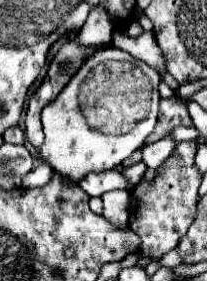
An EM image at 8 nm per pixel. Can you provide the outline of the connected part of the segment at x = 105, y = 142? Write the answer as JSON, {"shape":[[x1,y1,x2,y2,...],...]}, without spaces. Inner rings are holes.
{"shape":[[106,47,90,53,90,57,82,63,82,67,76,71,70,83,60,91,60,95,42,109,42,125,46,139,40,147,40,157,56,173,68,177,74,183,78,183,78,179,82,179,82,175,90,171,106,171,118,167,126,157,130,157,134,151,144,147,148,135,154,129,154,127,140,127,140,131,130,131,130,135,98,135,98,131,90,131,90,127,82,123,82,113,78,111,78,87,82,85,82,79,86,79,86,71,102,63,102,59,118,59,118,55,122,55,122,51,116,47]]}

